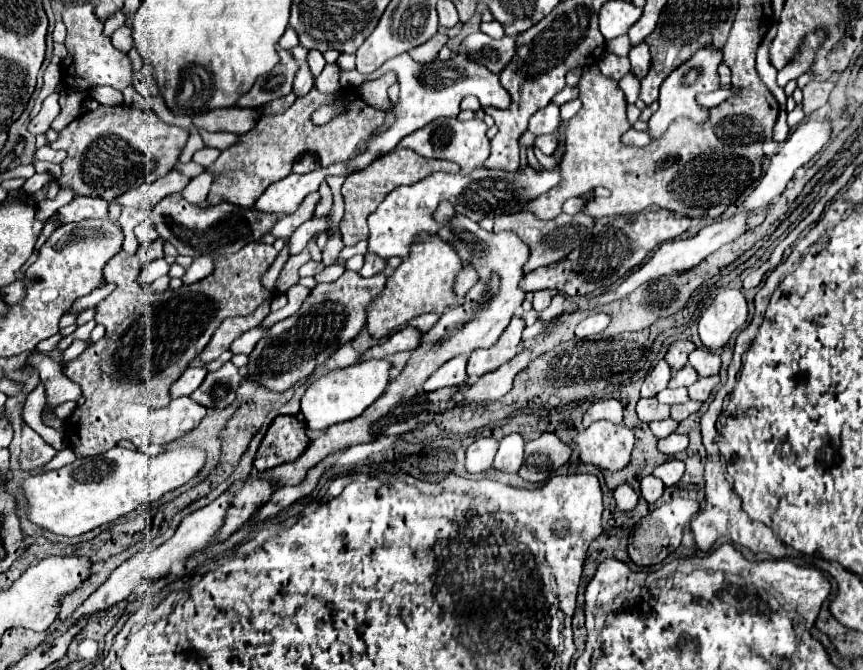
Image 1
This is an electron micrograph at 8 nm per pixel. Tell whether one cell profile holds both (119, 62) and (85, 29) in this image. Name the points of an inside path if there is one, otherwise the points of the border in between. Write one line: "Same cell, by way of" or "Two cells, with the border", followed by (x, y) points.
Same cell, by way of (98, 46)

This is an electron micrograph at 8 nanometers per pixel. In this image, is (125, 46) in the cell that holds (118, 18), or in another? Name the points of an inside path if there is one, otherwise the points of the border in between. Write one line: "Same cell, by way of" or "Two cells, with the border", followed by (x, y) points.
Two cells, with the border (111, 38), (111, 36), (113, 35), (113, 33), (115, 33), (115, 31), (117, 31), (117, 29), (126, 25)

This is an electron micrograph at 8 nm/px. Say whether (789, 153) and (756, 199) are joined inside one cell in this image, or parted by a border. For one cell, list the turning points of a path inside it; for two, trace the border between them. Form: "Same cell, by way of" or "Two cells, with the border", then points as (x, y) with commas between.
Same cell, by way of (780, 178)

